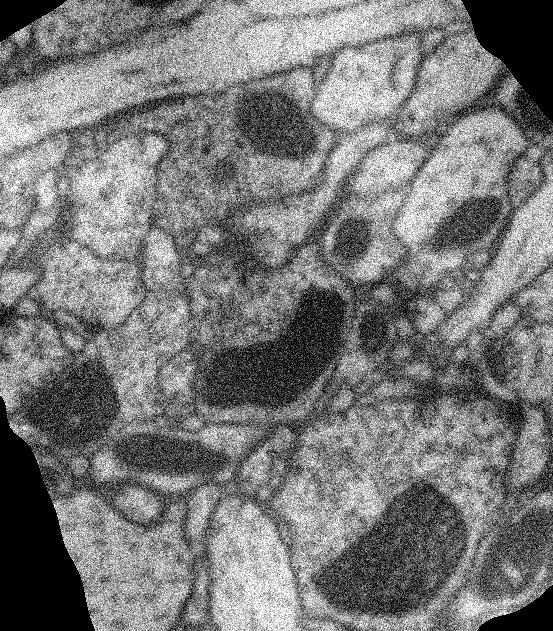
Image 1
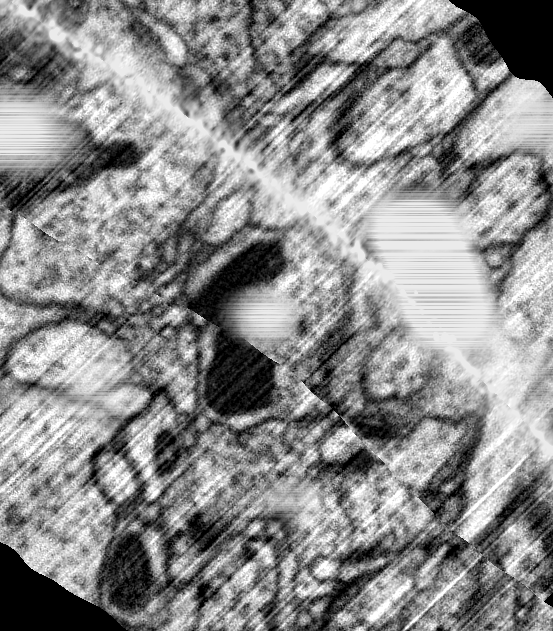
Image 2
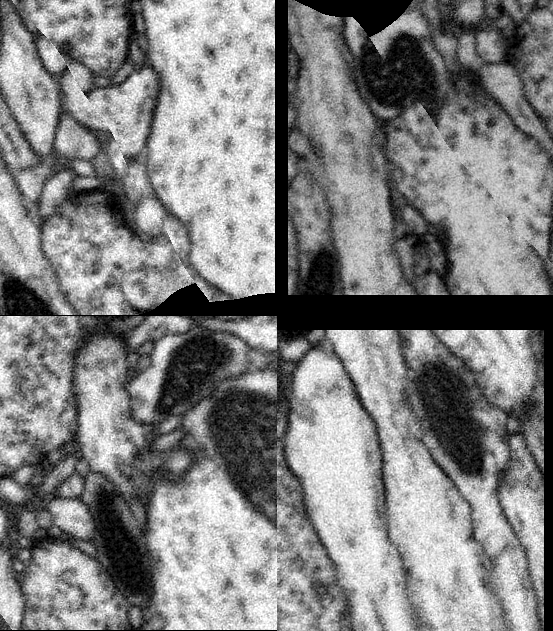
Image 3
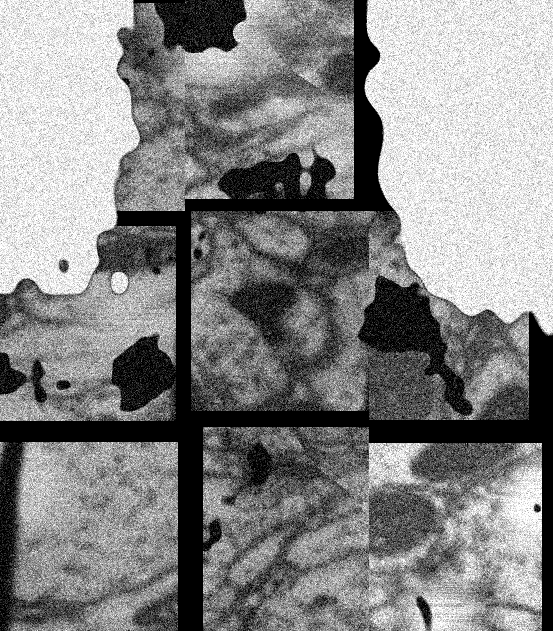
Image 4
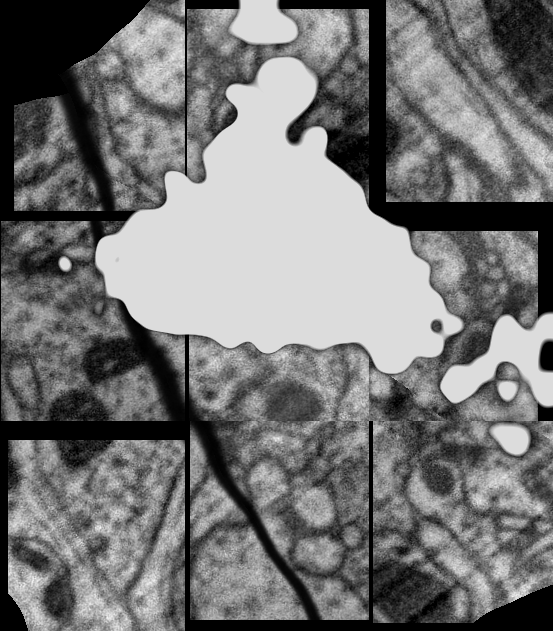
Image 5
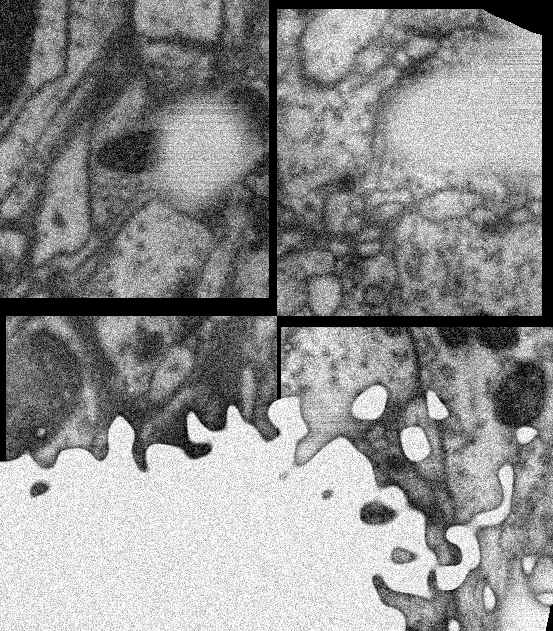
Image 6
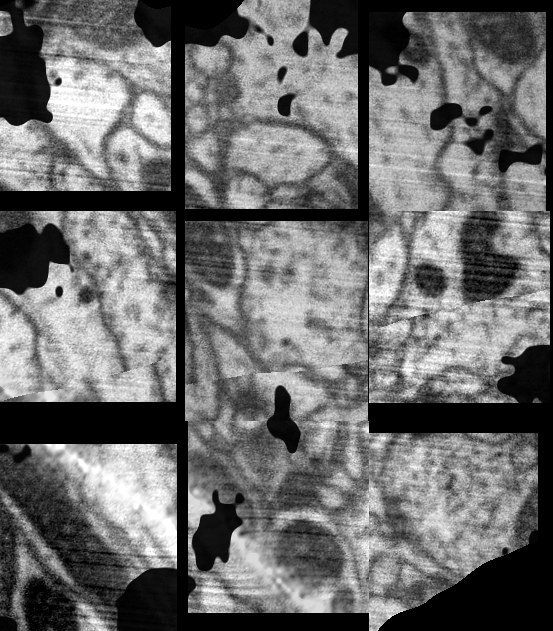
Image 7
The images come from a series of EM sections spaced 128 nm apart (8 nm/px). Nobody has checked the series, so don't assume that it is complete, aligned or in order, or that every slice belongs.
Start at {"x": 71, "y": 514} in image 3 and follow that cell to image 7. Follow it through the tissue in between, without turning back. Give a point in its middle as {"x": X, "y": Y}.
{"x": 381, "y": 278}

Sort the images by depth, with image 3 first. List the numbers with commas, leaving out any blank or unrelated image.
3, 4, 7, 6, 5, 2, 1

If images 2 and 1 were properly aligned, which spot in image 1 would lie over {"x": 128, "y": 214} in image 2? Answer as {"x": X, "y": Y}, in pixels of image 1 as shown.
{"x": 365, "y": 460}

